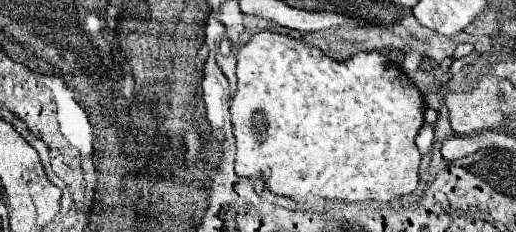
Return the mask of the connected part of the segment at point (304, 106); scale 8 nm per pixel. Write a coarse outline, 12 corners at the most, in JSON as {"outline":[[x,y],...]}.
{"outline":[[379,51],[237,53],[239,177],[299,205],[419,183],[423,97]]}

